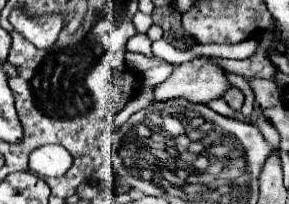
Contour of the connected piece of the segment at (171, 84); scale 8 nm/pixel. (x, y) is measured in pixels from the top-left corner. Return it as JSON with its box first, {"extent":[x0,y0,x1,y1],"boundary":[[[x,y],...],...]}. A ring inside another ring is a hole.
{"extent":[154,59,228,103],"boundary":[[[192,59],[174,69],[174,73],[154,89],[154,101],[184,97],[194,103],[208,103],[222,97],[228,89],[224,71],[208,59]]]}

